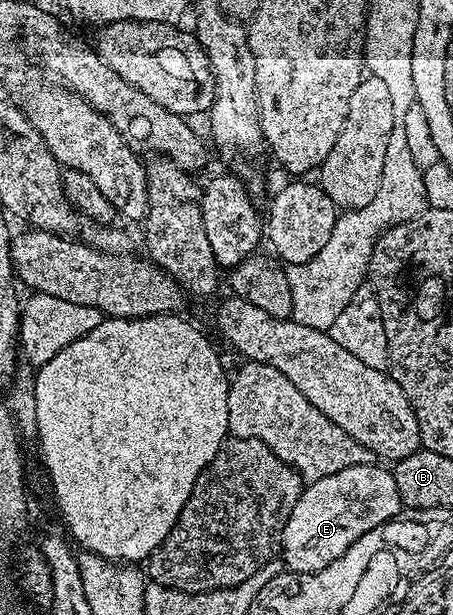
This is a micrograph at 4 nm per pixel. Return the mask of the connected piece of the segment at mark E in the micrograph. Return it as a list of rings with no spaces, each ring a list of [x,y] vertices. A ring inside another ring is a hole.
[[[377,463],[348,466],[340,474],[309,481],[303,487],[296,506],[282,531],[280,556],[285,567],[292,572],[319,572],[324,570],[352,542],[368,530],[381,528],[403,511],[404,505],[396,490],[394,473],[389,467],[378,468]]]

